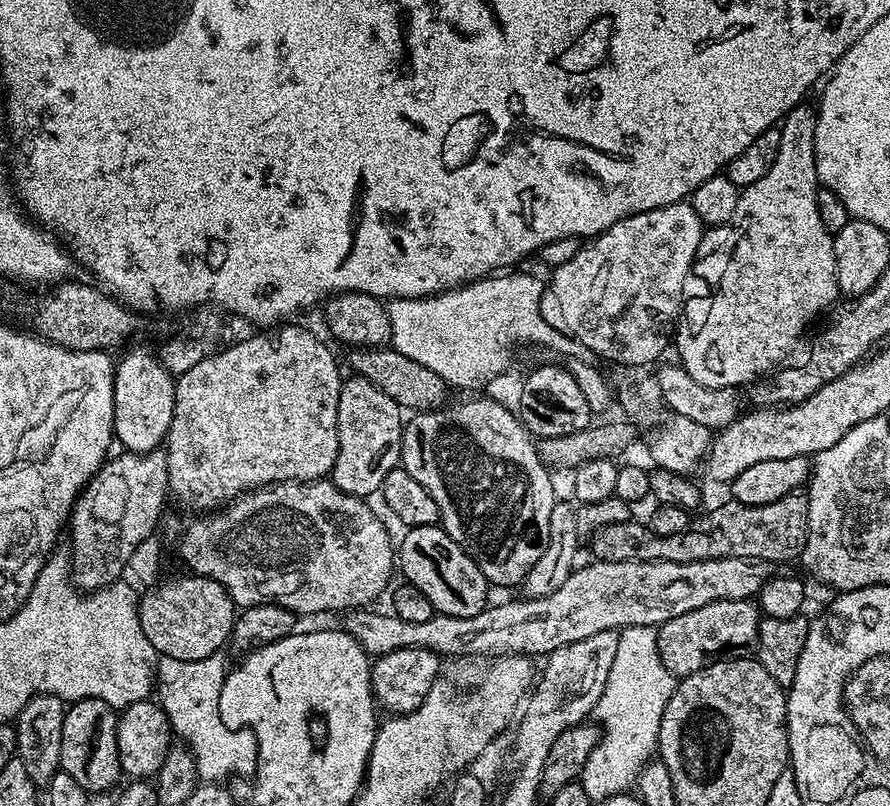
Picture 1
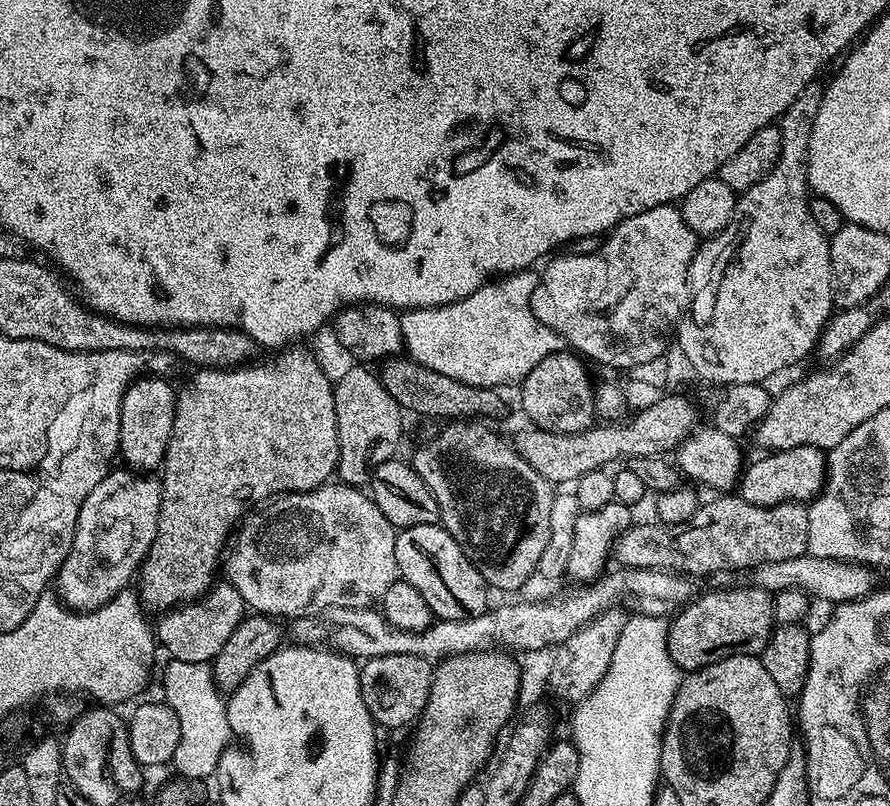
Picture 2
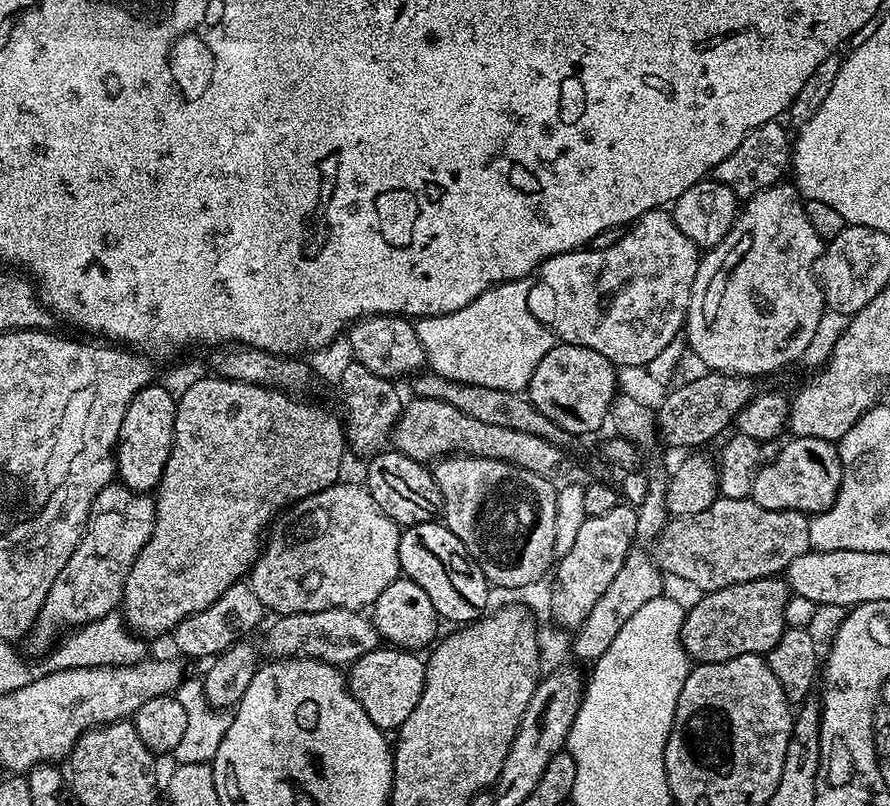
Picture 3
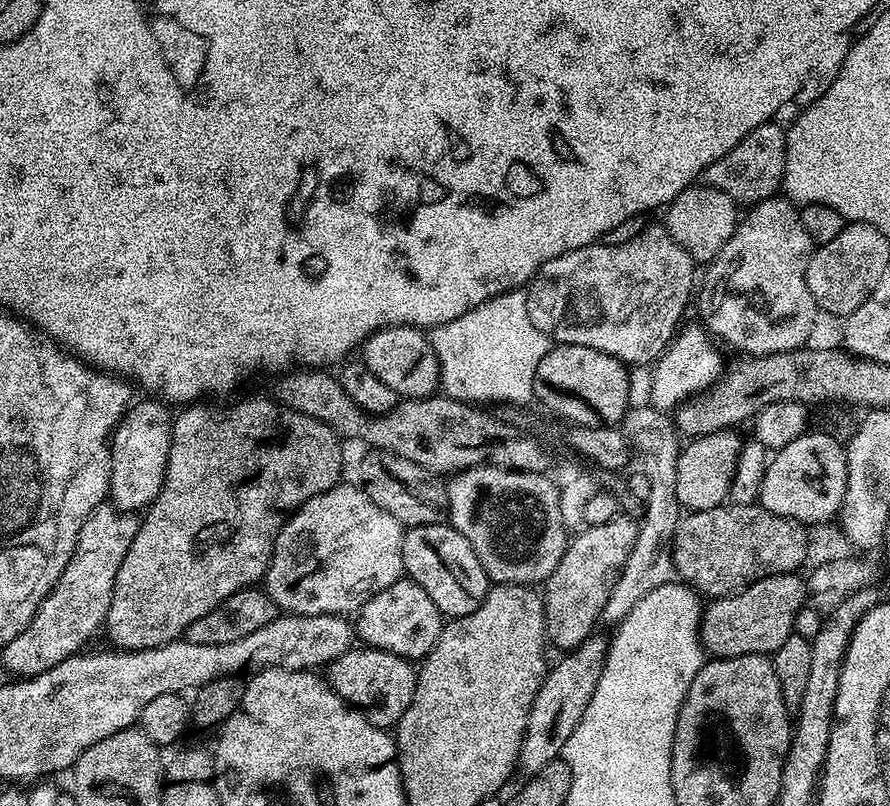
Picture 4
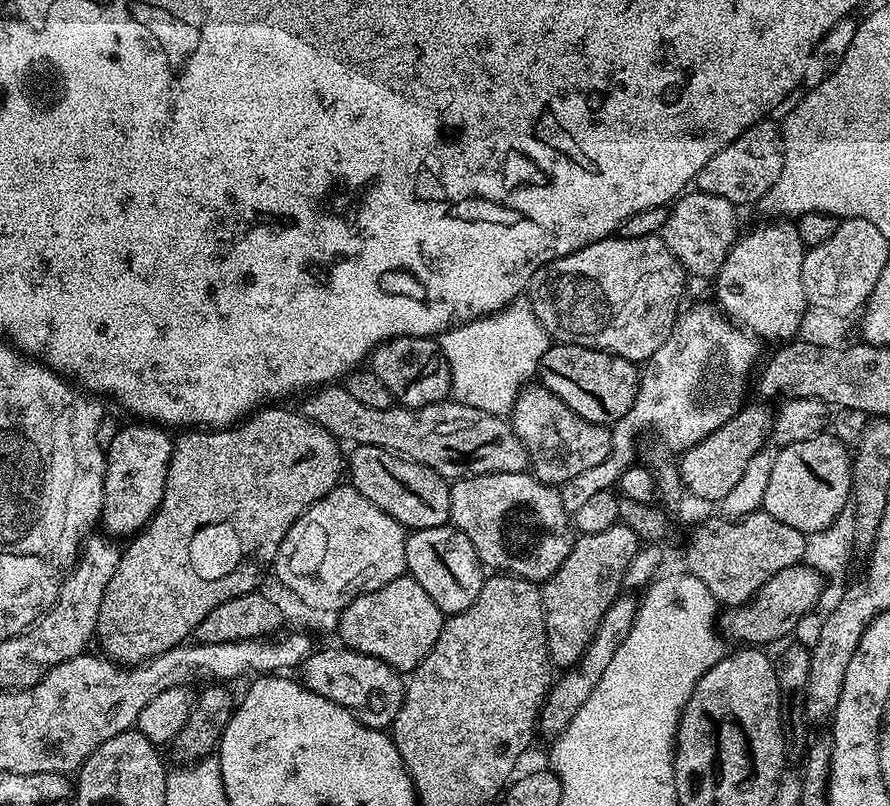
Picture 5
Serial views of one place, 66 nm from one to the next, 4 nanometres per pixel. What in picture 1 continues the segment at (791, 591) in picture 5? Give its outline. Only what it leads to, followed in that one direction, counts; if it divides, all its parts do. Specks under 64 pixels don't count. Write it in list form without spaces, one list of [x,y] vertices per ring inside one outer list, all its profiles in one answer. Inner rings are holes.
[[[719,600],[706,606],[698,606],[698,610],[690,610],[690,614],[678,614],[678,618],[670,618],[670,622],[659,625],[658,654],[662,658],[662,666],[670,670],[672,675],[683,678],[702,670],[716,660],[738,660],[755,653],[760,637],[760,621],[762,613],[752,600]]]

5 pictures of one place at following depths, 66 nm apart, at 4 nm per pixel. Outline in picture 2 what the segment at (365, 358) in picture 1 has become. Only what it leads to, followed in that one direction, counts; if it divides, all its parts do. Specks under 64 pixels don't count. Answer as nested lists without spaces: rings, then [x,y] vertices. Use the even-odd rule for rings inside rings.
[[[409,356],[388,357],[381,363],[378,375],[390,396],[398,402],[401,409],[409,413],[412,411],[422,416],[442,418],[441,420],[491,420],[490,418],[500,417],[506,410],[499,389],[470,386],[458,378],[447,377],[446,374],[422,366]]]

